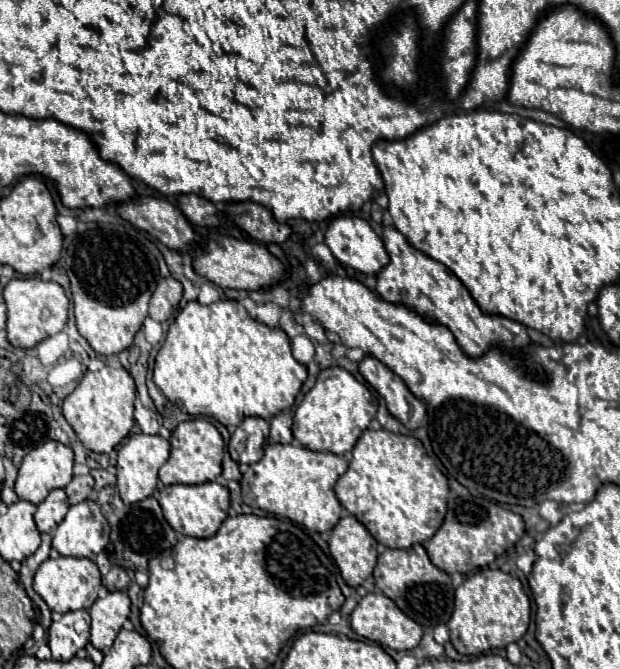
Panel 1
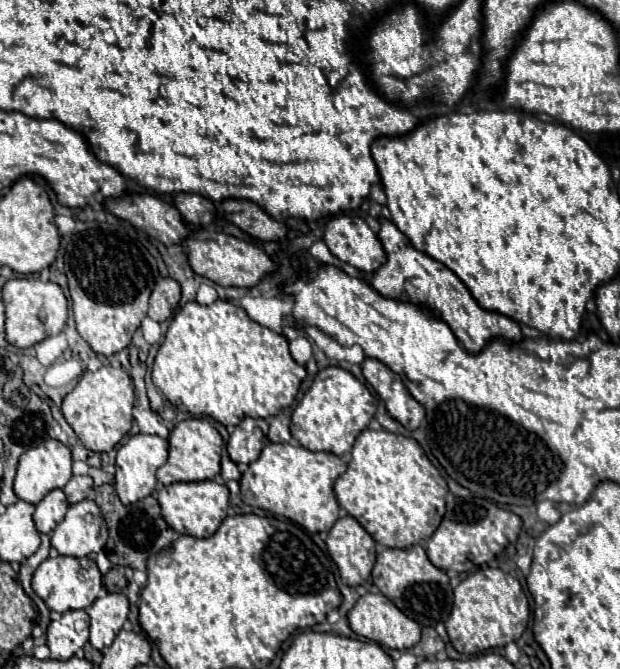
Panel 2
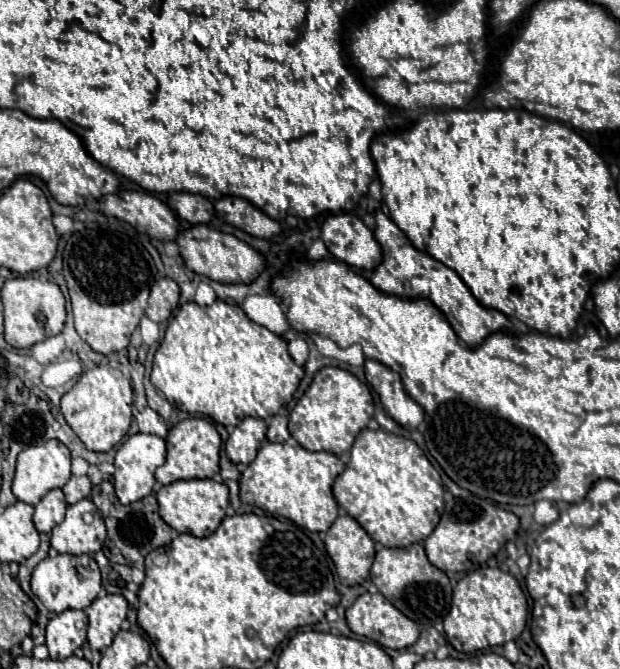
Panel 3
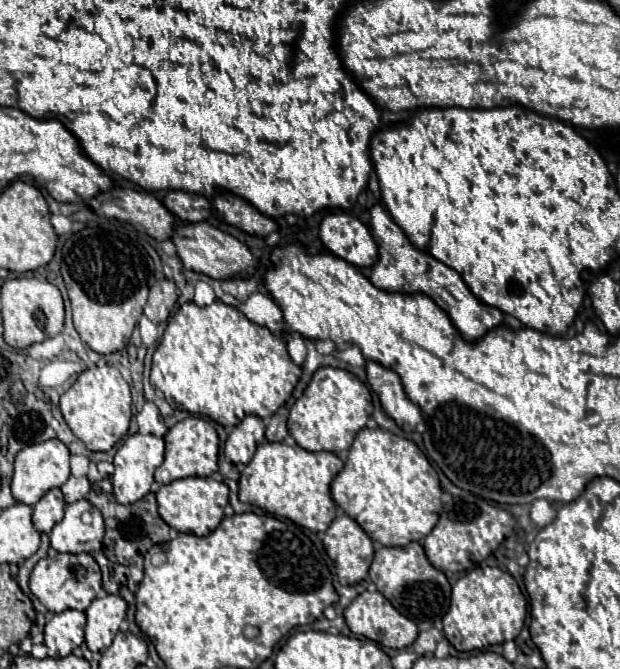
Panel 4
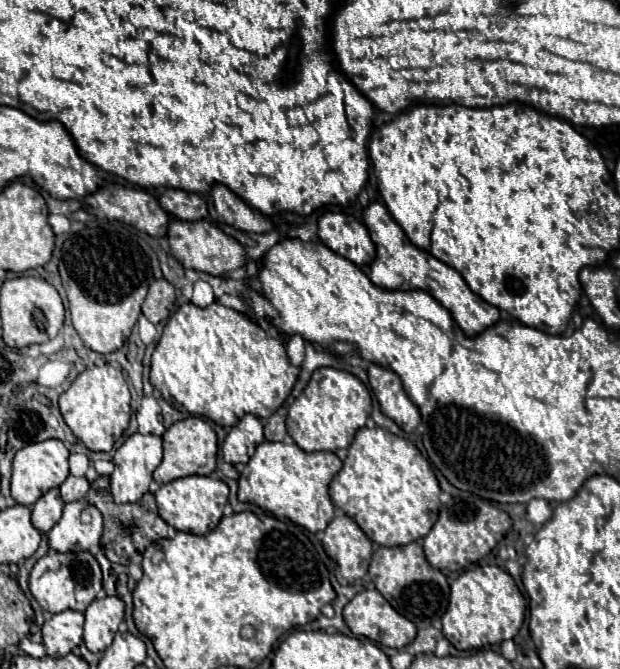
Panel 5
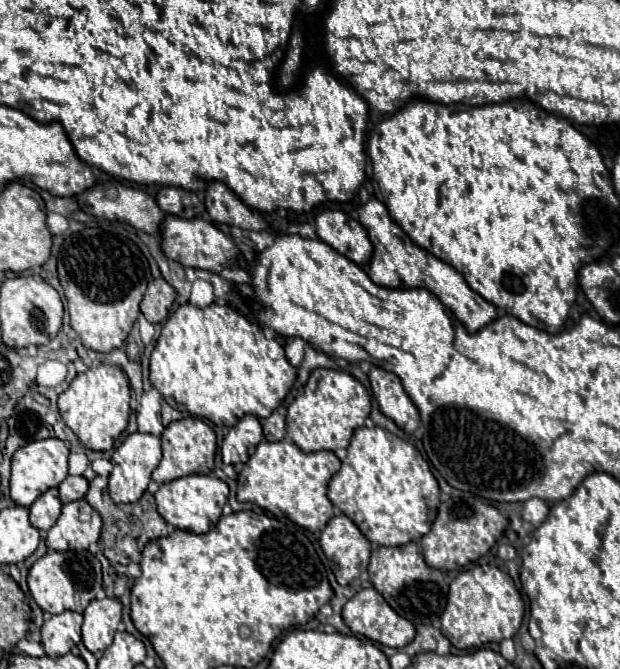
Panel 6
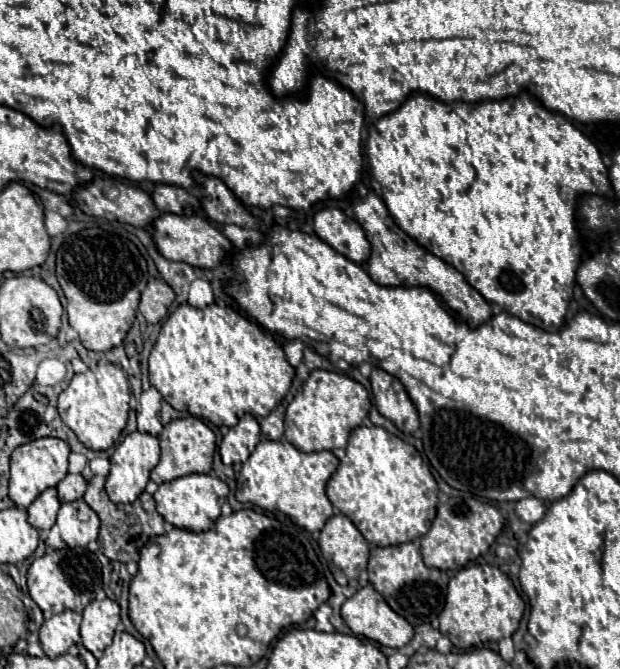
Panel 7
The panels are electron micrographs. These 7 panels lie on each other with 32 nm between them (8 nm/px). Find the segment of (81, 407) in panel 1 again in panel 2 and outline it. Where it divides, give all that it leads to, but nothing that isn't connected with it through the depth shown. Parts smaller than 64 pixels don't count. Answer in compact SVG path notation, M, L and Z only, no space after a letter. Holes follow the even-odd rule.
M102 366L94 372L86 370L74 390L62 398L62 414L88 450L110 452L132 426L134 400L132 378L120 368Z

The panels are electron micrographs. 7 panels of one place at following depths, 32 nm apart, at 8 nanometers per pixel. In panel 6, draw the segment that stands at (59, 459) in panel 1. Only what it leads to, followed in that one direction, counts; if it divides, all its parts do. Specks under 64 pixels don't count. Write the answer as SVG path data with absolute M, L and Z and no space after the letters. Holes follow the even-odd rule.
M46 438L30 442L18 448L12 456L12 476L10 476L10 498L18 504L28 508L40 494L48 488L58 486L68 476L68 446L58 438Z

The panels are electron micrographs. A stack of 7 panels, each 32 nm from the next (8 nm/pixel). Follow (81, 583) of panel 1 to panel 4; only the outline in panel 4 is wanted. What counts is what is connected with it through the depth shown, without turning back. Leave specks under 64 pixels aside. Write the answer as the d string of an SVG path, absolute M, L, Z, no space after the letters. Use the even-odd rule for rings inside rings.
M54 554L42 558L32 574L30 574L30 590L40 600L40 604L48 612L64 612L68 608L84 612L94 598L98 598L98 592L102 590L102 574L100 566L92 558L92 554Z

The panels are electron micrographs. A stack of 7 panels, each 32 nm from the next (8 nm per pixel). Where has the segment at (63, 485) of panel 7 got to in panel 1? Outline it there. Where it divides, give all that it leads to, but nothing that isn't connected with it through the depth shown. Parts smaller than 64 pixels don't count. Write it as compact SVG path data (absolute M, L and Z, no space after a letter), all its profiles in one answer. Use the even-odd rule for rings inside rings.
M86 474L86 476L74 476L70 480L70 484L64 488L64 492L66 492L70 504L78 504L90 496L92 488L94 488L94 478L90 474Z

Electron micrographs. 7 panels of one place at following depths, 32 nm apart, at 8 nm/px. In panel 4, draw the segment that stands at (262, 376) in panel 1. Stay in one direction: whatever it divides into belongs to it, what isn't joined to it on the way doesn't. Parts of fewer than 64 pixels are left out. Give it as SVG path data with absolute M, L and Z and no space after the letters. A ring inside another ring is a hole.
M220 300L200 308L194 302L186 302L168 320L164 336L152 356L150 382L154 388L162 390L166 402L180 404L194 416L206 416L222 426L236 426L244 416L252 414L258 418L270 418L278 408L290 398L302 368L296 366L282 338L274 336L268 328L250 322L234 306L226 306Z

